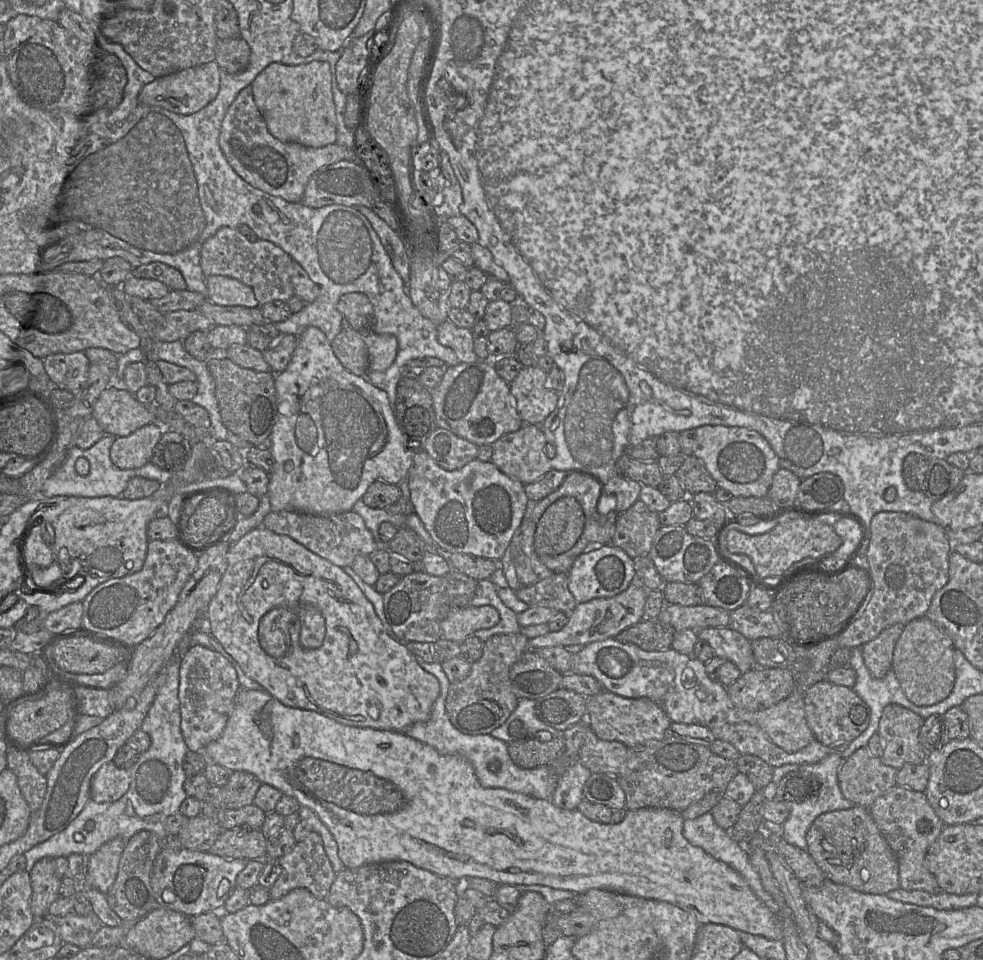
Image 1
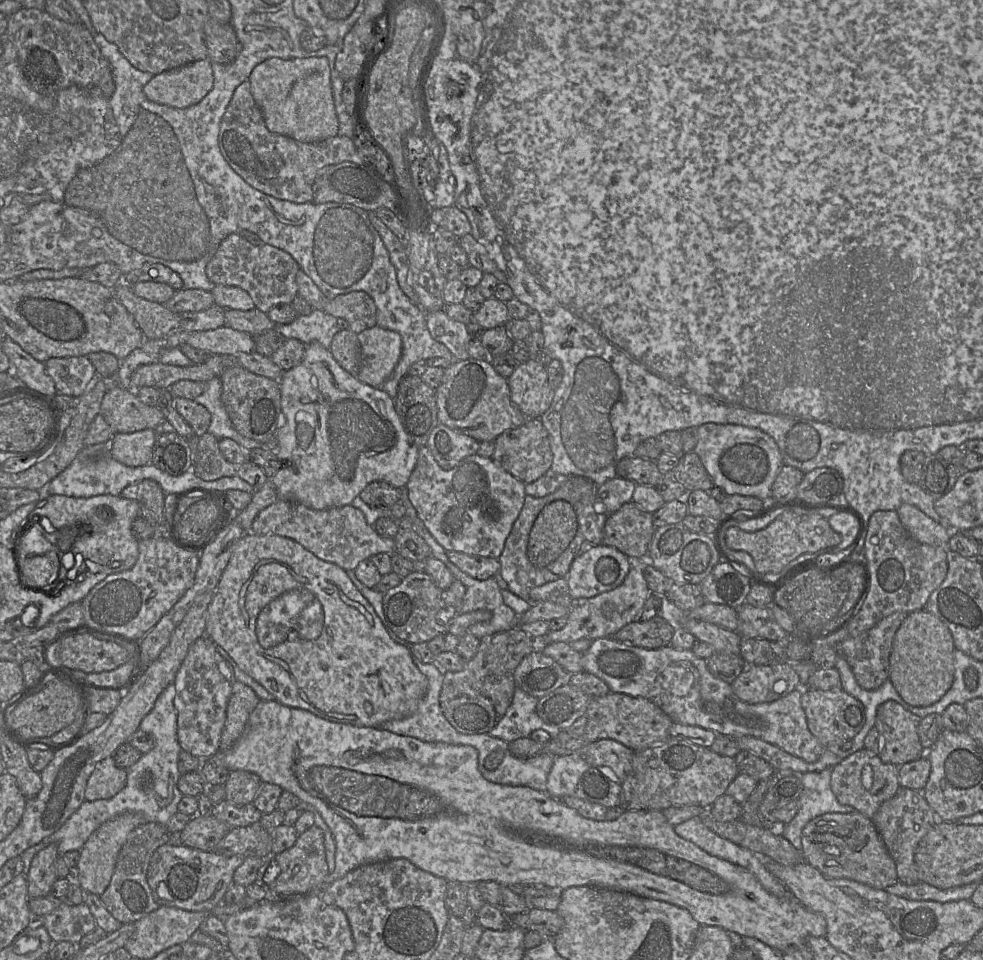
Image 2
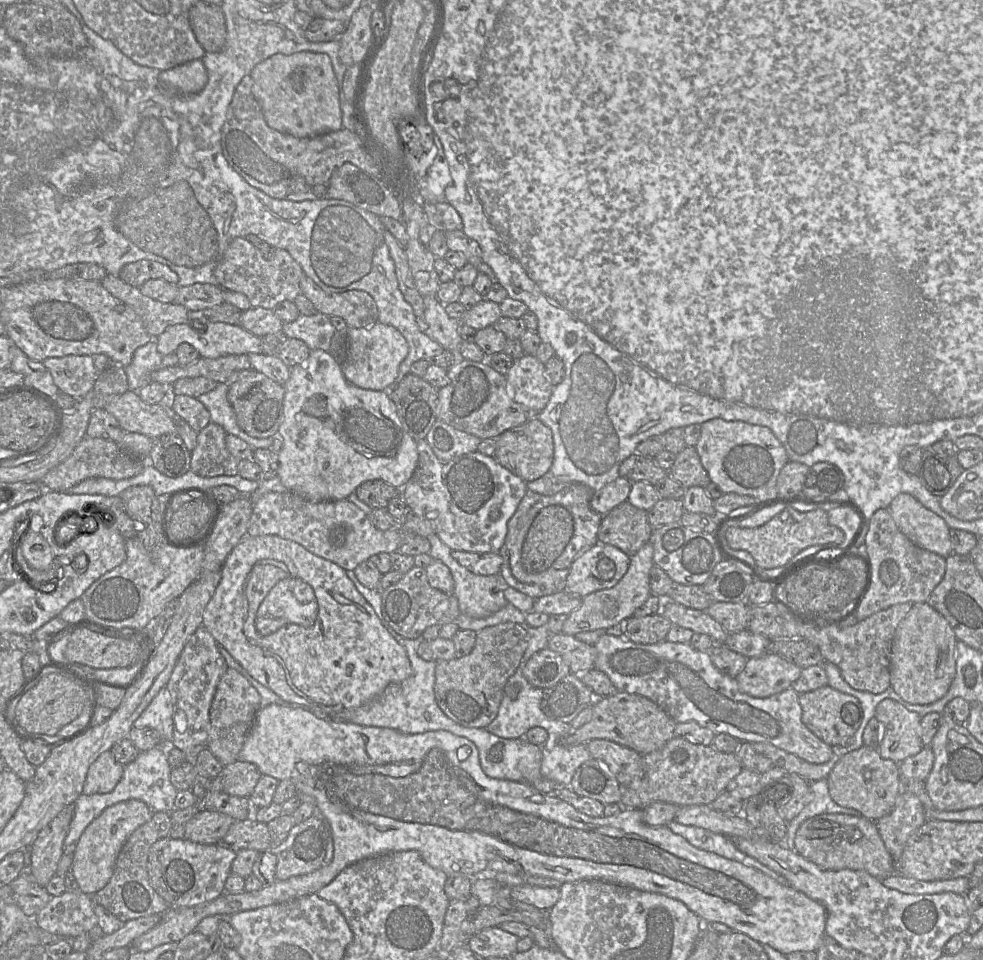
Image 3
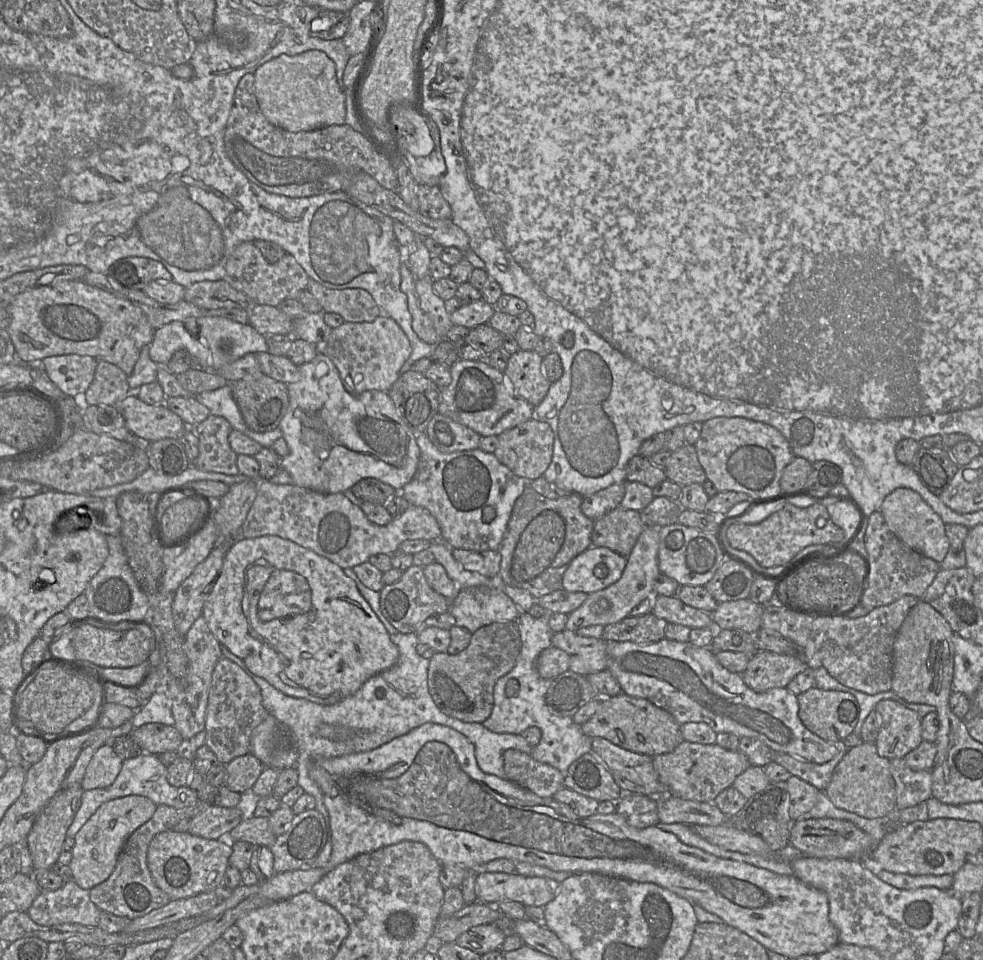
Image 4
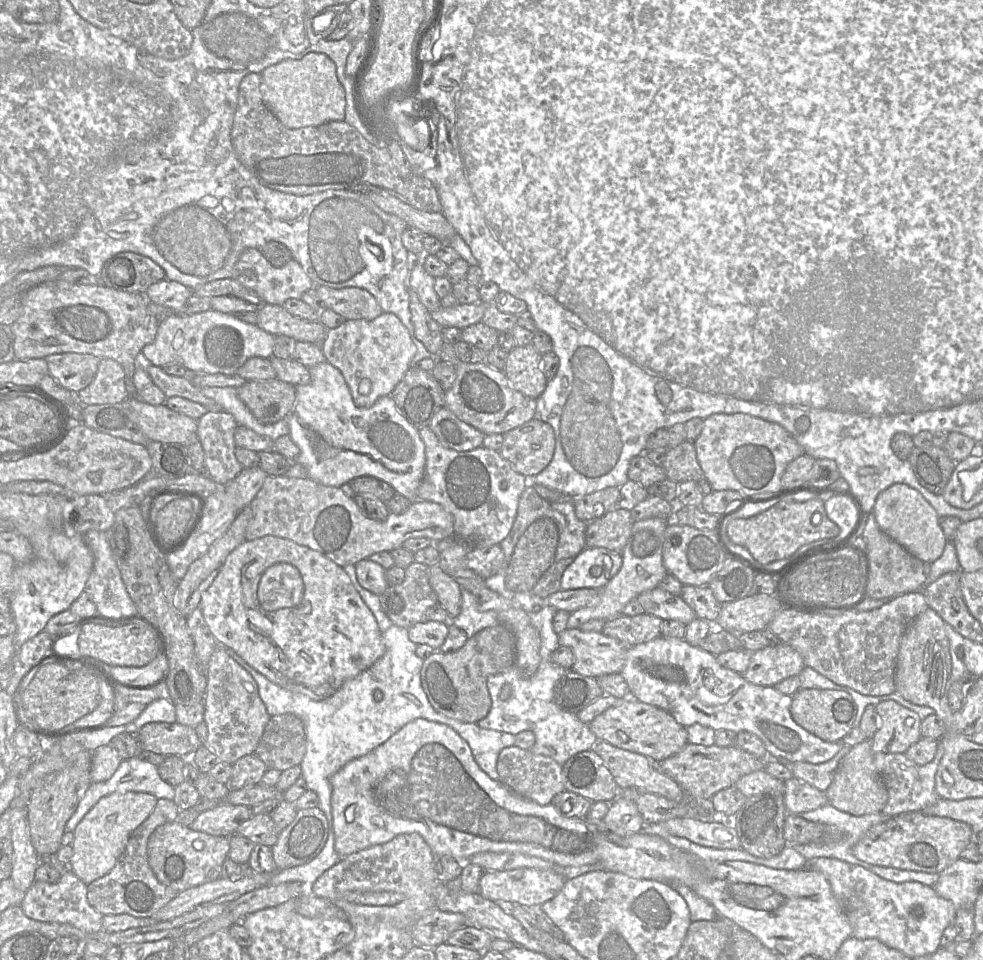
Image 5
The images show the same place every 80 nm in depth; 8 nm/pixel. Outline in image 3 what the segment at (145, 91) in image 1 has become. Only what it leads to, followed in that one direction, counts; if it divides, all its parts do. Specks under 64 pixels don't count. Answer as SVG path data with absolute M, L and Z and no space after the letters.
M202 59L192 60L160 71L158 85L166 95L191 95L200 92L208 81Z

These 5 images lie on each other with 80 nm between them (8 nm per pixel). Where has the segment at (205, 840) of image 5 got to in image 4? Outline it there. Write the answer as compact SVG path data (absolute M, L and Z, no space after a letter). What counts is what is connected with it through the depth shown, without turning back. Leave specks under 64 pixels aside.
M168 830L157 834L148 848L148 868L156 885L171 900L214 891L223 884L233 852L228 839L205 839L189 832Z

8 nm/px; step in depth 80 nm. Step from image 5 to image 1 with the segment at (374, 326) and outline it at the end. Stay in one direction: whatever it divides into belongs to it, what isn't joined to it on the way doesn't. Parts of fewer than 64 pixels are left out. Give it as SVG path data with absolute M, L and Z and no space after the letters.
M372 331L361 332L367 347L369 371L382 372L395 361L398 351L398 341L390 334L376 334Z

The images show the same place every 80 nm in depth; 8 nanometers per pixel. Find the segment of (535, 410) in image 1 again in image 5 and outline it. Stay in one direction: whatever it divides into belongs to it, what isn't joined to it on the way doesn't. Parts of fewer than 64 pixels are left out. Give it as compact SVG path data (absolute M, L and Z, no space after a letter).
M532 344L515 346L507 354L503 370L514 389L537 399L545 390L548 379L543 372L543 360Z

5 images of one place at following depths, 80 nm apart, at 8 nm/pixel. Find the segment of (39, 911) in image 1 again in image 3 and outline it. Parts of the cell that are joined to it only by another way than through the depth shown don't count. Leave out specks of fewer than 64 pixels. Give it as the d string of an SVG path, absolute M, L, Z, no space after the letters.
M74 803L67 805L37 835L30 845L29 875L41 886L56 875L58 862L63 855L64 839L74 816Z

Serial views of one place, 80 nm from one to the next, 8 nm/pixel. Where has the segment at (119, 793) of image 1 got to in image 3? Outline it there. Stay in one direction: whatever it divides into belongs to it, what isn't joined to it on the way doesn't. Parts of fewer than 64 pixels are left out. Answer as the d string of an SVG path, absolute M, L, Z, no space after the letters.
M112 751L98 756L90 765L83 786L83 794L106 794L113 791L124 773L124 766L119 764Z

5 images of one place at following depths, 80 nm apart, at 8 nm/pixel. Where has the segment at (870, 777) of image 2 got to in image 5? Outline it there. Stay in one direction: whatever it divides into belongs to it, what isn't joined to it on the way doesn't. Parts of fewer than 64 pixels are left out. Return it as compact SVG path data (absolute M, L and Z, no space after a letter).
M870 740L850 747L849 752L840 761L832 779L825 791L828 803L839 811L855 816L879 813L888 800L888 792L881 775L874 763L874 752Z

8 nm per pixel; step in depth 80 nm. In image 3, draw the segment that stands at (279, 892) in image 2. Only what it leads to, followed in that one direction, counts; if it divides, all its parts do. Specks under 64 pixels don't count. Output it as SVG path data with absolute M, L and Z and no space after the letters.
M311 816L296 824L287 838L270 851L277 858L276 880L312 873L324 865L328 830L323 822Z

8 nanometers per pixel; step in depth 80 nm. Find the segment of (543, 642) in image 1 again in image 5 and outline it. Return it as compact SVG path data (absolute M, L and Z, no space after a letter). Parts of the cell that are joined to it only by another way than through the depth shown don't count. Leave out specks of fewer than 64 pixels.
M648 518L633 523L629 539L621 552L622 566L602 588L600 602L595 606L579 608L570 613L567 628L579 628L581 624L592 619L610 620L623 615L623 609L628 602L659 585L667 574L662 561L662 547L668 522L660 518Z

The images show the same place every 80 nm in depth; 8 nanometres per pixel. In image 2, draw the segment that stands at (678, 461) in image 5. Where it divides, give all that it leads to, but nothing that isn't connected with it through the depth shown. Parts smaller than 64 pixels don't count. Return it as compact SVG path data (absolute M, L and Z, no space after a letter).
M687 452L680 456L679 463L672 470L671 476L681 483L687 492L701 489L709 491L713 482L695 452Z

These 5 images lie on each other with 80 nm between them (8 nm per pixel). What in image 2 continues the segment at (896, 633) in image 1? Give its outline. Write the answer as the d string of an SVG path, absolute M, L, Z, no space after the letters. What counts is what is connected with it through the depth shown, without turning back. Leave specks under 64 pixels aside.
M895 612L881 621L871 629L862 632L856 637L848 636L835 648L839 656L847 661L858 685L866 690L875 690L889 678L889 657L892 642L900 624L908 613Z

